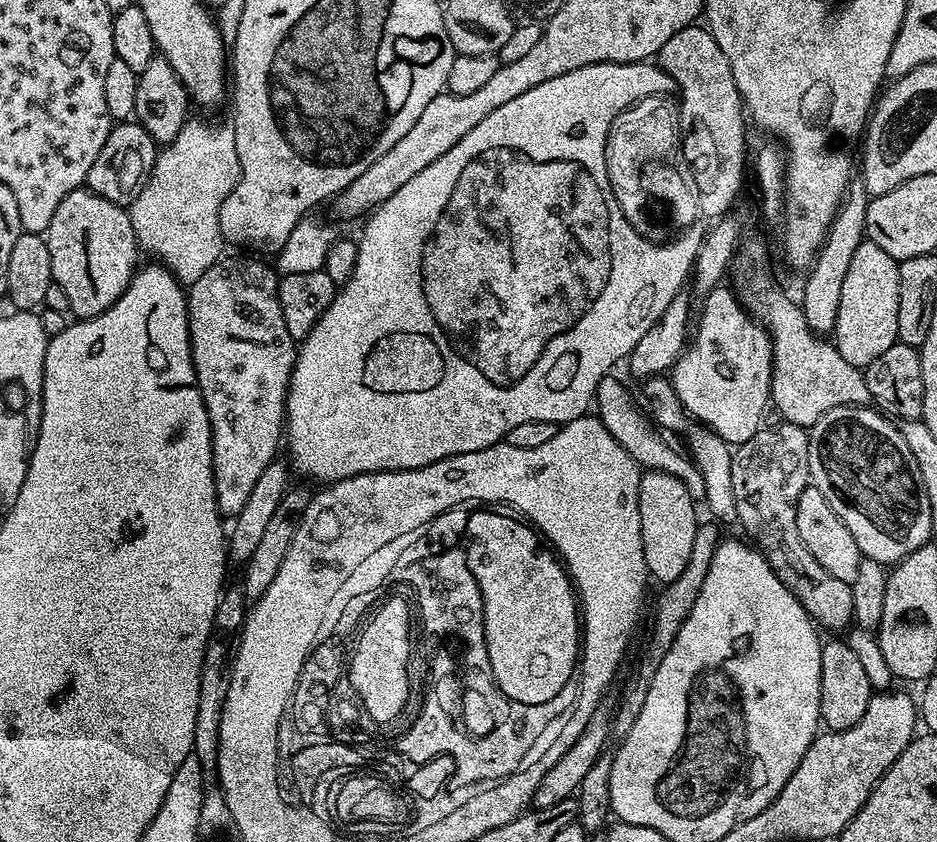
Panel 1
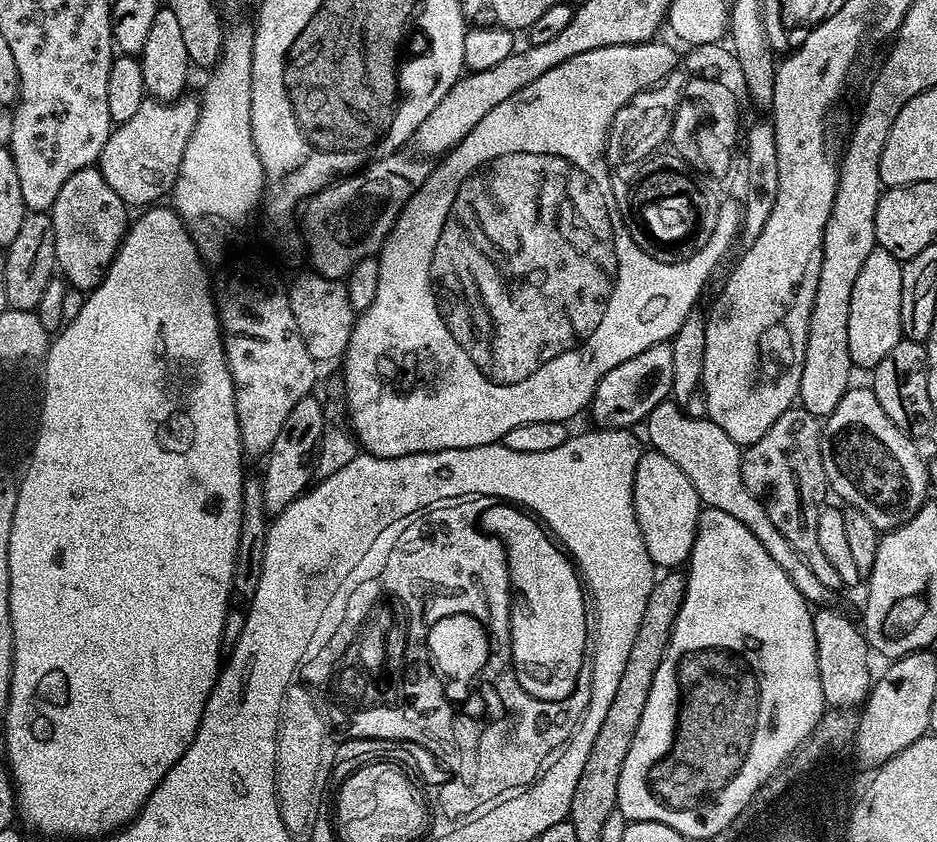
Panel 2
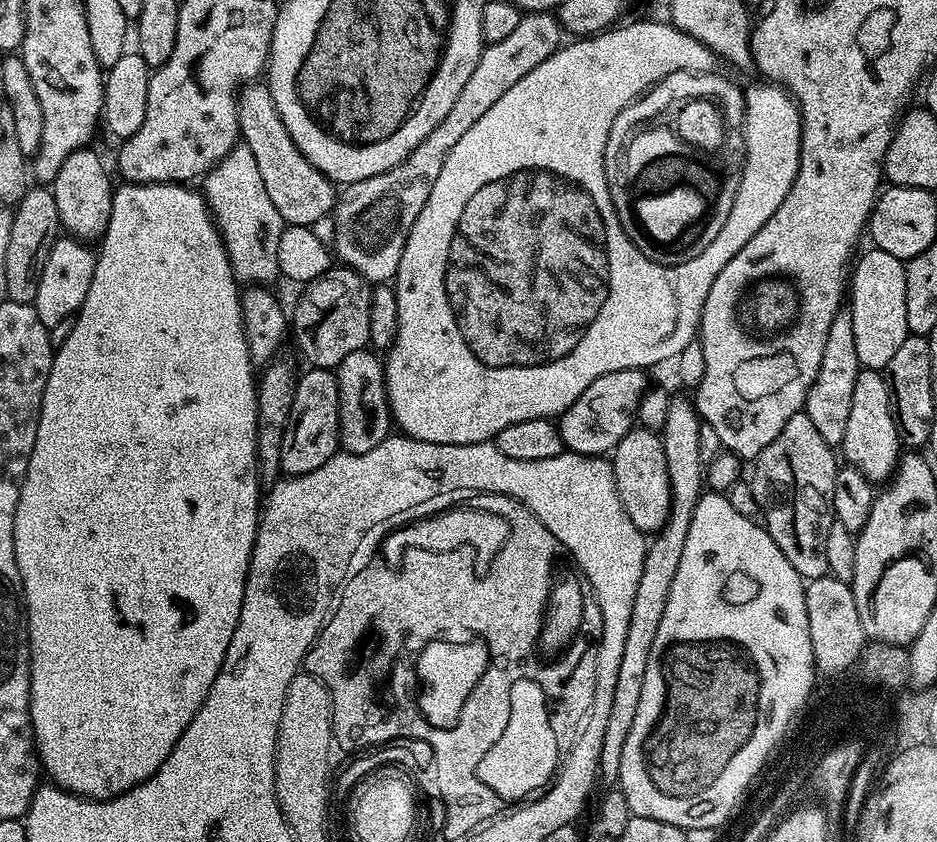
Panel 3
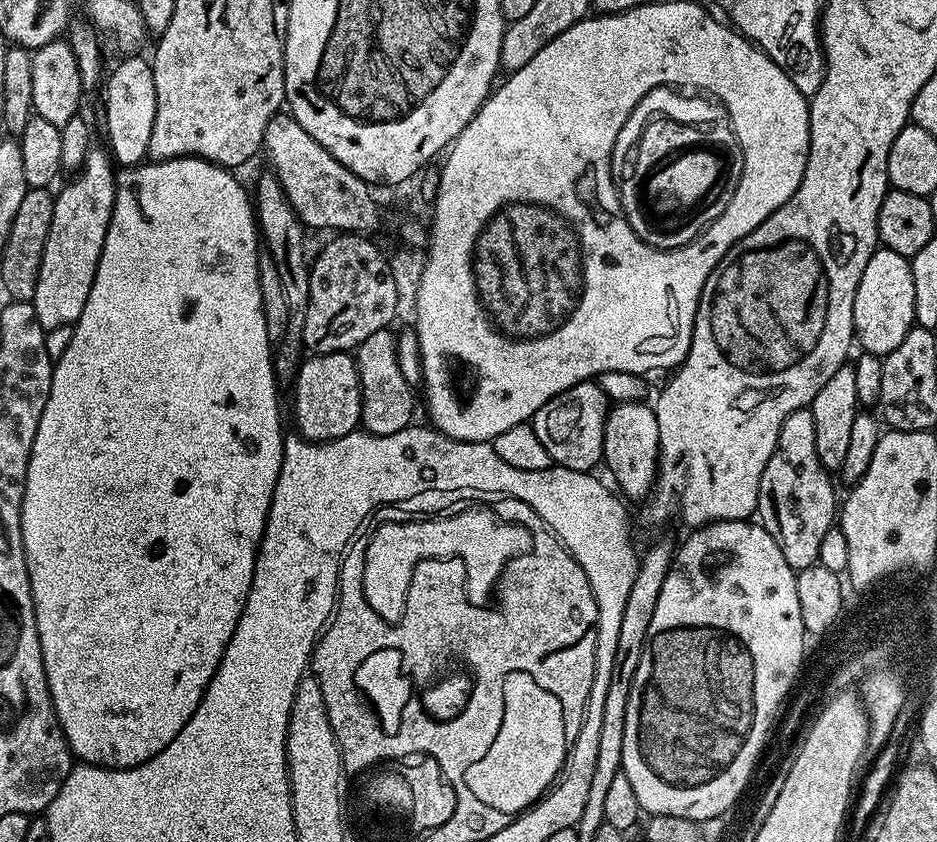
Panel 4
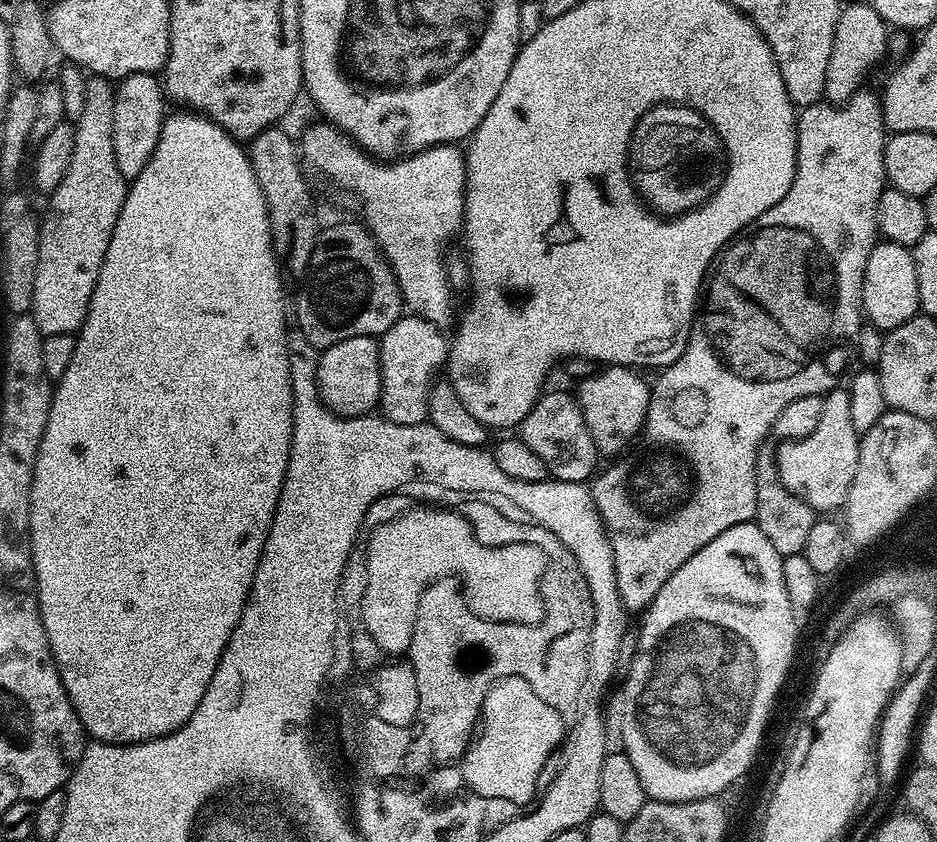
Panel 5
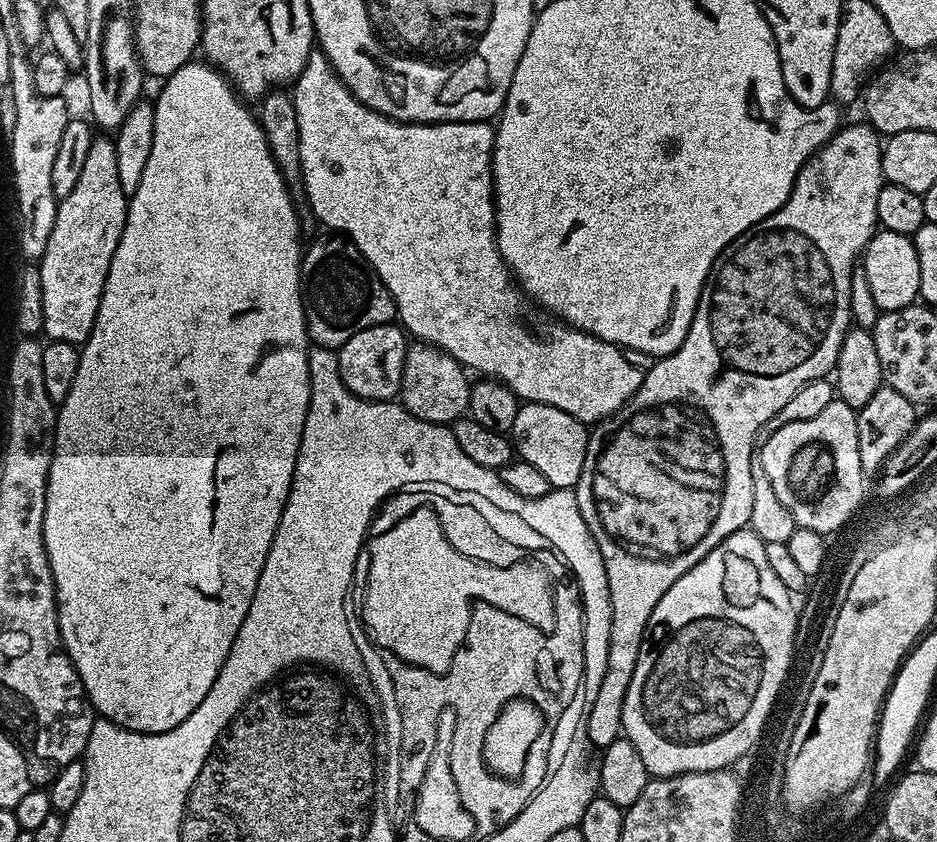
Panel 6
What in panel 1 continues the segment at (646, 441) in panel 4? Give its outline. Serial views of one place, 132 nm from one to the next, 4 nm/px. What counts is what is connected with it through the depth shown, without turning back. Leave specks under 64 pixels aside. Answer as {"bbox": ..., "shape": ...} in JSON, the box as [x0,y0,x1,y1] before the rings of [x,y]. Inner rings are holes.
{"bbox":[640,471,698,585],"shape":[[[645,471],[640,478],[640,517],[642,518],[642,550],[648,575],[661,585],[674,582],[690,558],[698,517],[686,486],[667,472]]]}

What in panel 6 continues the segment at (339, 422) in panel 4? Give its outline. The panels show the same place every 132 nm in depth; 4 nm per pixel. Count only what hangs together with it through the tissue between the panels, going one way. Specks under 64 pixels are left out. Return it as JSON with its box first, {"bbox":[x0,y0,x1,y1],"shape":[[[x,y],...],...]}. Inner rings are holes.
{"bbox":[338,323,409,401],"shape":[[[399,323],[375,324],[366,330],[358,330],[358,334],[354,334],[354,338],[350,338],[338,350],[342,382],[363,400],[395,401],[400,395],[400,383],[409,347],[409,337]]]}

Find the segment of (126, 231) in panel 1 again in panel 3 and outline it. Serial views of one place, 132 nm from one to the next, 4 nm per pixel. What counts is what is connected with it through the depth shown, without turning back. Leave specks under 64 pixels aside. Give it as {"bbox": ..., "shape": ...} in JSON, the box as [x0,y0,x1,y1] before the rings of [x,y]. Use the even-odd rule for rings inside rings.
{"bbox":[51,147,114,242],"shape":[[[91,147],[79,148],[62,162],[62,170],[51,182],[54,202],[58,202],[60,227],[67,235],[85,242],[96,242],[103,237],[110,222],[114,183],[108,177],[108,168]]]}

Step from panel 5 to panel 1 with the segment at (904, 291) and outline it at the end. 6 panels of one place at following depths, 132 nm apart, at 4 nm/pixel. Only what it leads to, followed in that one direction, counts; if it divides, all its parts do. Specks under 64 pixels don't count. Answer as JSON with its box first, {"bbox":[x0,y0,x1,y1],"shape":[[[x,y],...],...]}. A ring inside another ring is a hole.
{"bbox":[834,238,899,369],"shape":[[[865,238],[854,250],[854,258],[850,261],[850,266],[846,269],[846,278],[842,278],[842,294],[838,297],[838,318],[834,329],[834,343],[838,354],[850,362],[850,366],[858,369],[867,368],[878,354],[883,354],[890,350],[890,346],[898,343],[898,270],[899,263],[882,250],[873,240]]]}

